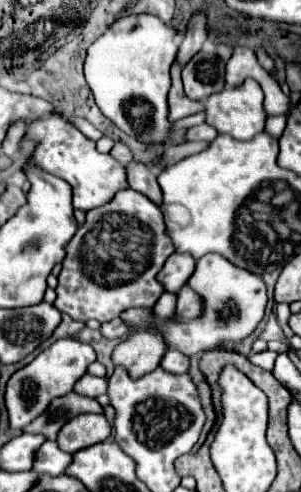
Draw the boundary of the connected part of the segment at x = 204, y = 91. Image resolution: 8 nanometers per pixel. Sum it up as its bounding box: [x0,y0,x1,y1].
[183,50,225,100]

